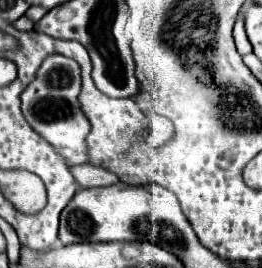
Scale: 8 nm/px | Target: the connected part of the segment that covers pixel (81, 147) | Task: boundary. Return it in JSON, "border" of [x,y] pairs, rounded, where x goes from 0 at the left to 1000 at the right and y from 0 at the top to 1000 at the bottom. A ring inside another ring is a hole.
{"border":[[[187,209],[156,246],[134,291],[103,313],[80,351],[80,418],[118,478],[172,515],[210,567],[271,619],[332,604],[324,507],[340,500],[340,455],[317,433],[294,351],[309,328],[309,254],[286,224],[248,209]]]}

